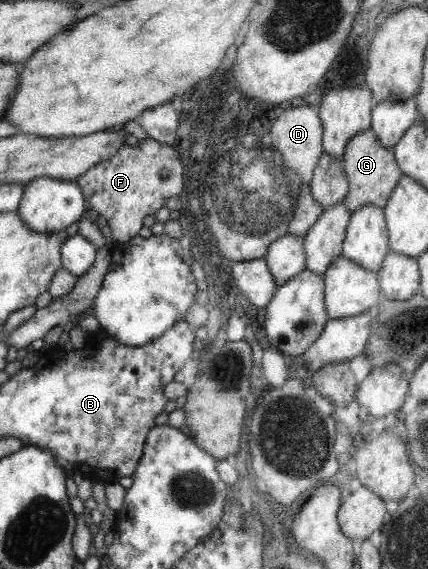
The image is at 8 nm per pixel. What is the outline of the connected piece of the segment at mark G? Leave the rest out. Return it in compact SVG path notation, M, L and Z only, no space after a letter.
M368 129L359 132L350 140L350 143L346 145L342 160L350 182L348 195L343 201L347 209L350 212L355 212L357 208L365 206L365 204L375 204L382 209L403 175L402 170L394 160L393 151L385 148L385 145L381 144Z

